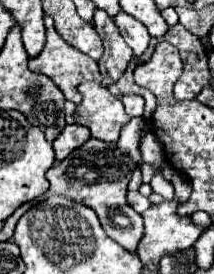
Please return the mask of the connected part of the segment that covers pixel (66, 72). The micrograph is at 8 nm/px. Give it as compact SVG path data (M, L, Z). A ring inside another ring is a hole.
M44 17L46 23L46 45L42 49L42 53L34 59L30 59L30 69L34 73L44 73L46 77L50 77L58 89L64 93L64 97L68 101L74 101L76 105L82 101L80 93L78 93L78 85L90 81L90 79L100 79L100 71L98 71L98 63L92 61L90 57L86 57L84 53L80 53L78 49L74 49L72 45L68 45L54 29L54 23L50 17Z

